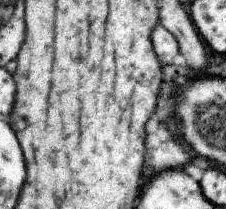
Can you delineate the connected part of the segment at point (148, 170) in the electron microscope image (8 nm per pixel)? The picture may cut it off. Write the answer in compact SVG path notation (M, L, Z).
M160 125L154 133L146 131L145 168L142 171L142 185L152 175L160 171L182 169L188 163L188 155L184 149L172 141L170 133Z

